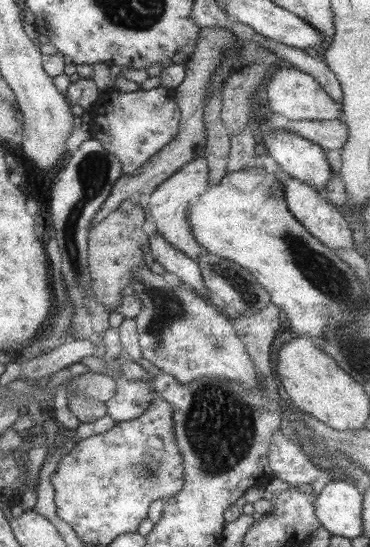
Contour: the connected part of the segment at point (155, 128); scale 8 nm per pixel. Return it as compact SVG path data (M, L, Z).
M153 88L136 90L135 92L103 91L97 97L97 104L106 107L109 117L102 118L95 124L91 120L90 131L93 139L97 139L120 162L123 174L136 172L144 166L154 154L159 153L177 135L177 124L180 124L178 103L173 102L173 89Z

